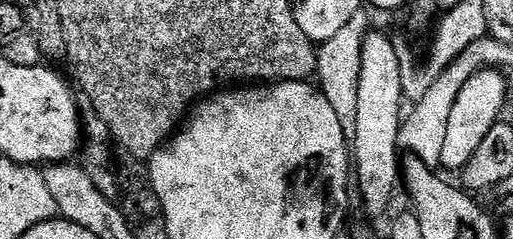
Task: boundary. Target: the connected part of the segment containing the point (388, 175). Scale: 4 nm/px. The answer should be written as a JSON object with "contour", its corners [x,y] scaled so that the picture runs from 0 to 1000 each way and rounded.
{"contour":[[[723,126],[708,176],[706,255],[700,318],[700,439],[696,456],[694,594],[686,615],[686,703],[694,724],[694,787],[706,799],[713,887],[721,904],[745,904],[768,837],[768,782],[780,770],[780,623],[776,552],[788,498],[788,406],[784,397],[784,264],[776,238],[778,205],[745,134]]]}

